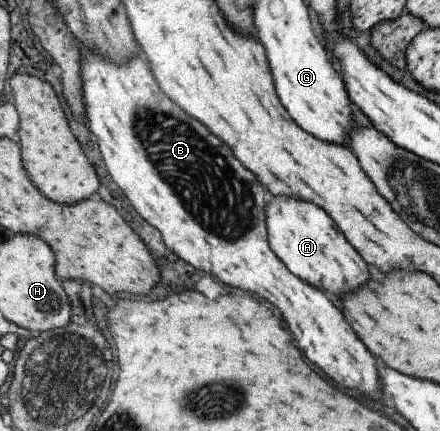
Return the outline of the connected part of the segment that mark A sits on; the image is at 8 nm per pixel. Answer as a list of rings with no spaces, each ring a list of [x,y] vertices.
[[[272,196],[271,202],[264,206],[265,226],[267,231],[267,240],[269,248],[279,257],[279,260],[285,265],[285,268],[298,276],[303,282],[306,282],[313,288],[321,289],[333,300],[338,301],[344,295],[351,293],[351,288],[359,288],[361,284],[367,282],[367,266],[361,260],[361,256],[343,240],[343,234],[335,228],[333,220],[317,206],[305,204],[305,202],[295,200],[295,198],[282,196]]]

